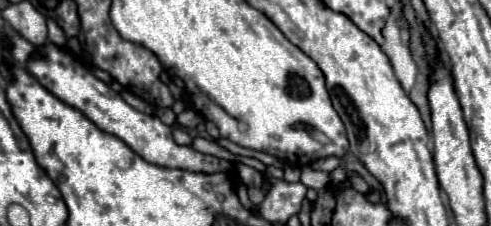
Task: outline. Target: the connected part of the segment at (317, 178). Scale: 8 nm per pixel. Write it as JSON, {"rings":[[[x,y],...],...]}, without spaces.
{"rings":[[[303,167],[301,169],[301,183],[307,187],[307,189],[315,189],[315,191],[321,191],[329,181],[329,173],[323,173],[323,171],[313,171],[311,167]]]}

